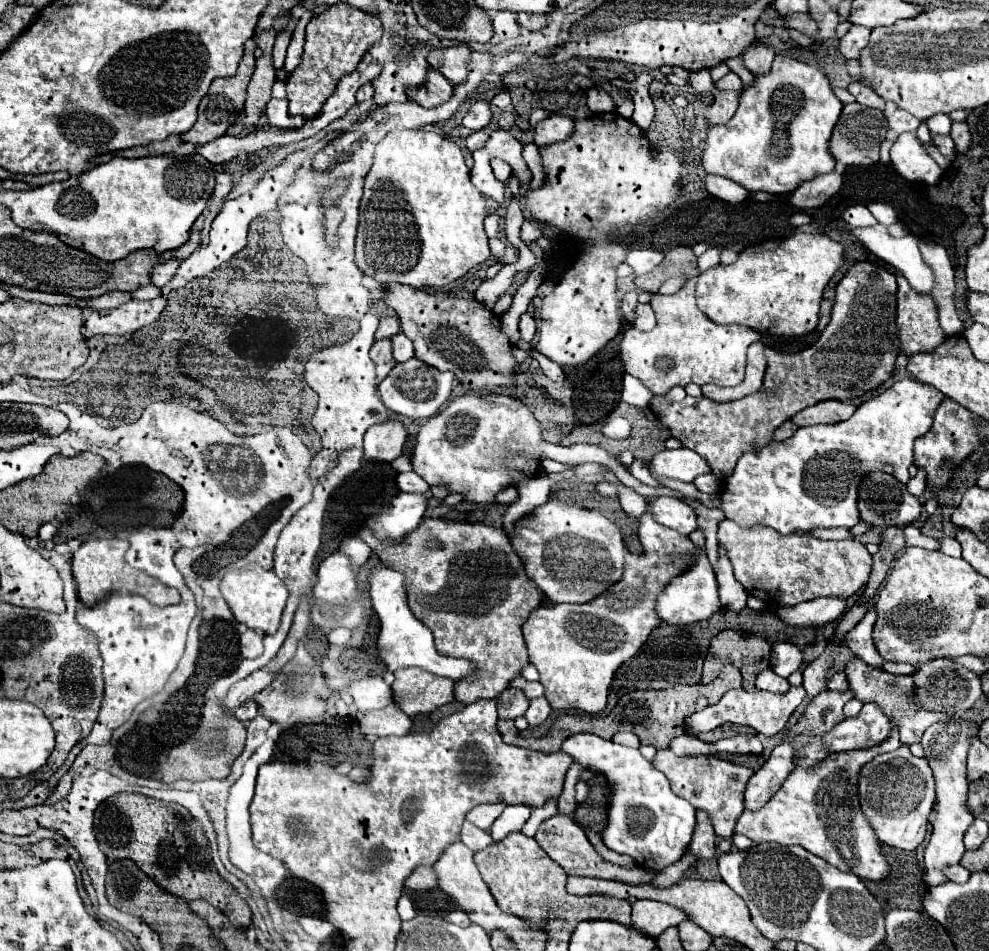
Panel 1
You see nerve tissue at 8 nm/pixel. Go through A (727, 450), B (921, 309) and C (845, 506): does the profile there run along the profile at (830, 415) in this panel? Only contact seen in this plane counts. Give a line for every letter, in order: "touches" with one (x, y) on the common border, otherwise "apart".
A: touches (819, 402)
B: apart
C: touches (830, 422)

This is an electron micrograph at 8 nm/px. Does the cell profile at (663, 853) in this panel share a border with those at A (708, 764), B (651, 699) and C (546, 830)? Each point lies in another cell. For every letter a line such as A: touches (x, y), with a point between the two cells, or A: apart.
A: touches (671, 787)
B: touches (585, 732)
C: touches (646, 868)

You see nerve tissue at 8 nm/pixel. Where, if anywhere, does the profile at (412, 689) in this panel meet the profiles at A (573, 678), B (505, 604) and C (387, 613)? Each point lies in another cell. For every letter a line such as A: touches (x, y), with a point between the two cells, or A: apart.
A: apart
B: touches (454, 690)
C: touches (426, 670)

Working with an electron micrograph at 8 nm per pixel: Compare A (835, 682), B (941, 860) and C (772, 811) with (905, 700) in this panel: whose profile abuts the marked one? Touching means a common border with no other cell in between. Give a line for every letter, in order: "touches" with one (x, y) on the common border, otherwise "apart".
A: touches (846, 679)
B: touches (931, 725)
C: touches (898, 733)

